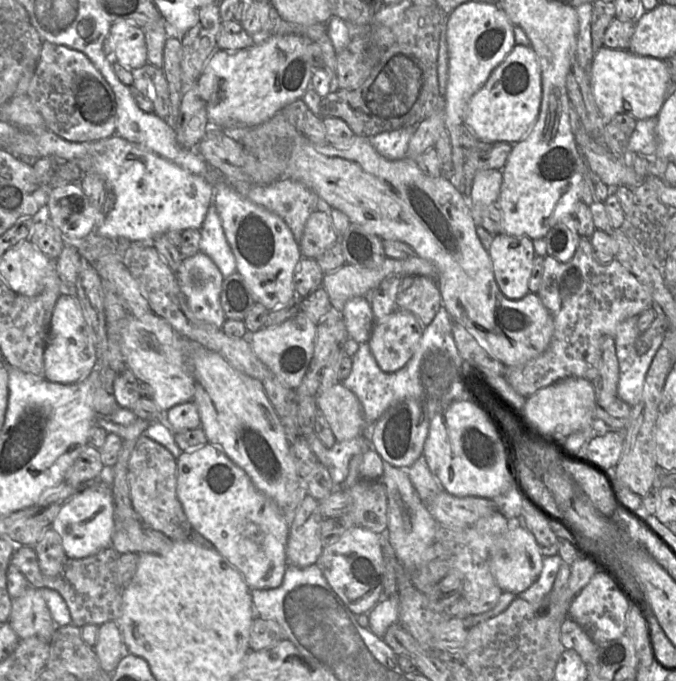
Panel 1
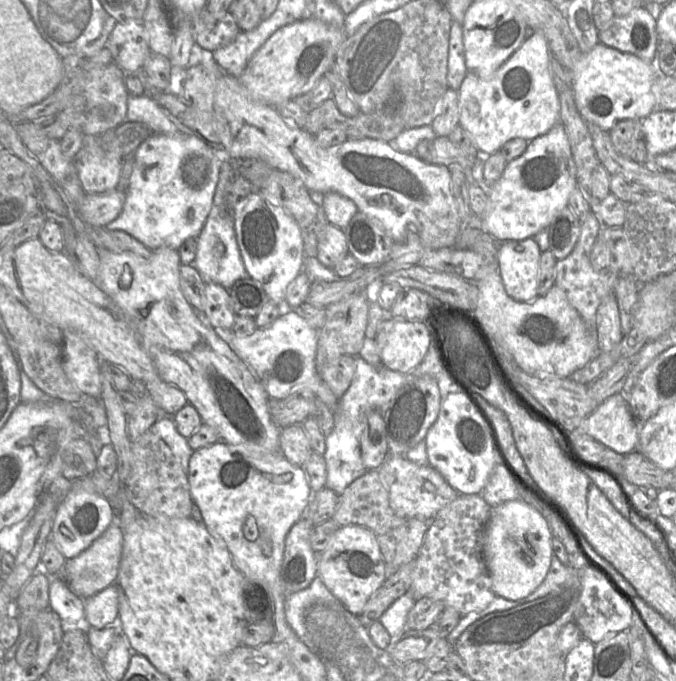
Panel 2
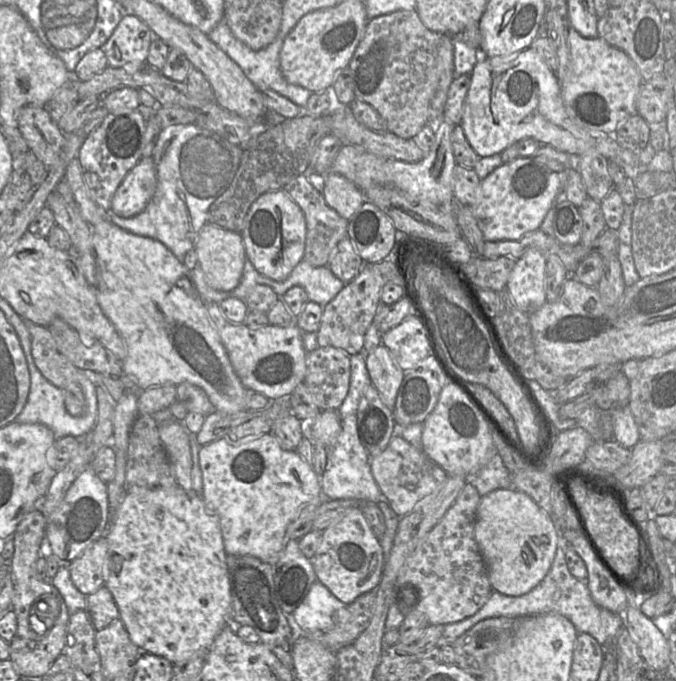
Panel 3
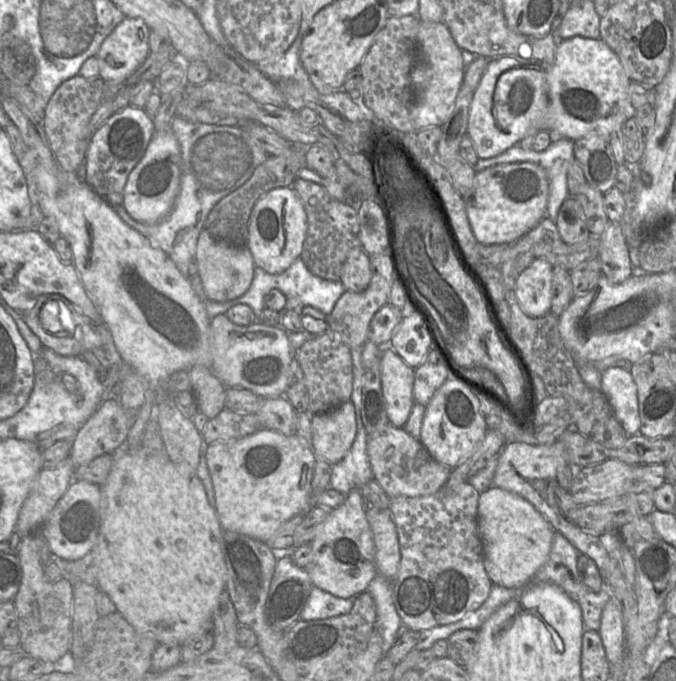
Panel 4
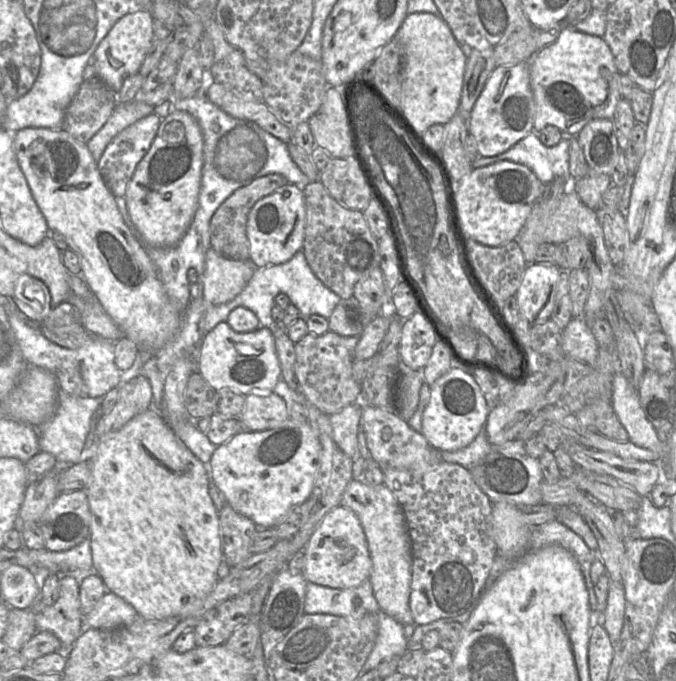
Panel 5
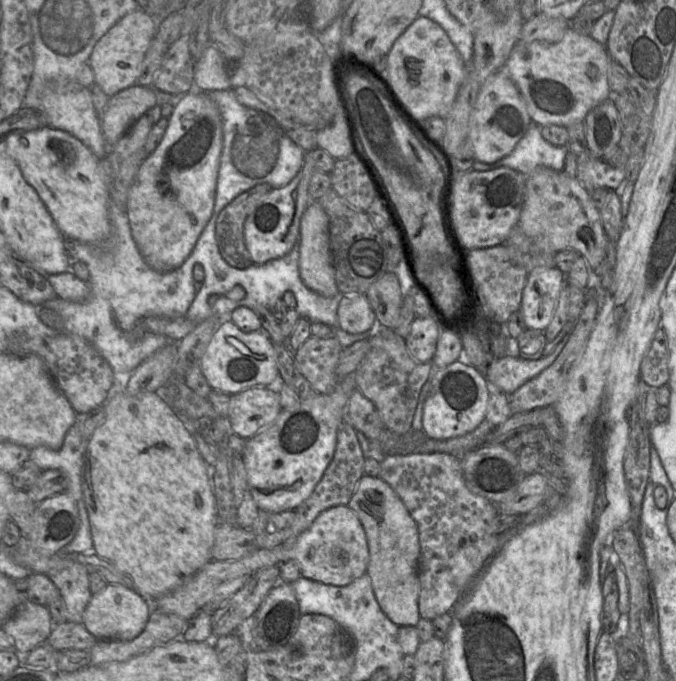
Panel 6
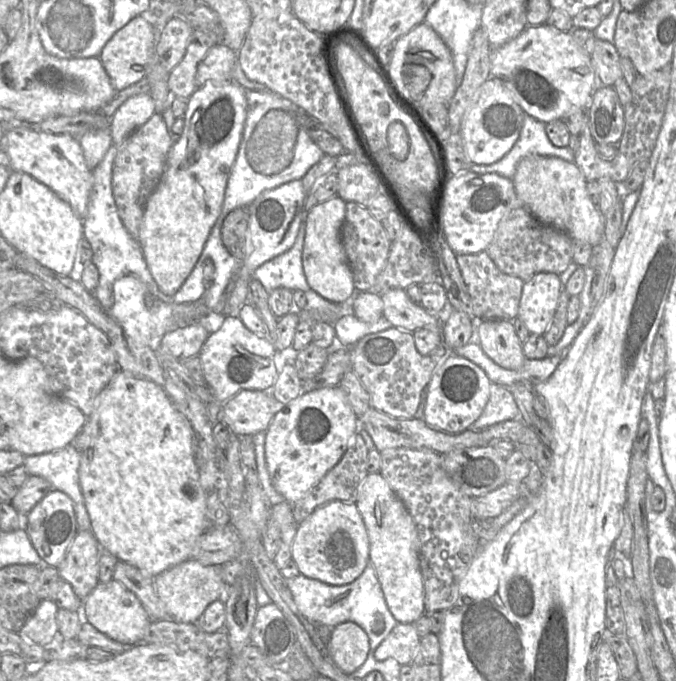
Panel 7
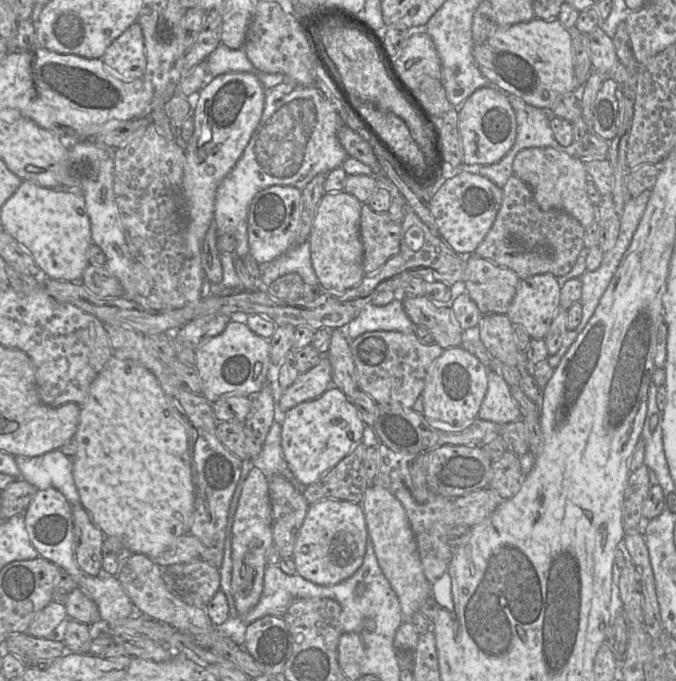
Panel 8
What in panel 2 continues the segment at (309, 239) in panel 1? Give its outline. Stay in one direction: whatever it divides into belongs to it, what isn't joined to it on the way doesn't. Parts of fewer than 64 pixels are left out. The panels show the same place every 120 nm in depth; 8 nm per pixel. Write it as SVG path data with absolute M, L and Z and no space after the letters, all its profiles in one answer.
M327 223L320 235L316 258L327 268L332 269L348 254L343 230Z

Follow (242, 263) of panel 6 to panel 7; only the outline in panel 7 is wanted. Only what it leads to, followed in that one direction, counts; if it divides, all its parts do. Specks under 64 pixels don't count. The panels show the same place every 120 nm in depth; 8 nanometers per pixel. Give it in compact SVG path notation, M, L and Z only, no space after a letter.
M249 206L232 210L221 227L222 242L227 251L239 261L246 255L246 231L249 222Z

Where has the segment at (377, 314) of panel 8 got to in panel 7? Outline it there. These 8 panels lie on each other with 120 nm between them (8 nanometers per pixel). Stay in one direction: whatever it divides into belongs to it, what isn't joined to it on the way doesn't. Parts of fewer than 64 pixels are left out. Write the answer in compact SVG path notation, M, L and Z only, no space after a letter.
M349 314L336 321L333 327L337 346L351 348L363 337L384 331L393 325L383 316L375 323L366 323Z

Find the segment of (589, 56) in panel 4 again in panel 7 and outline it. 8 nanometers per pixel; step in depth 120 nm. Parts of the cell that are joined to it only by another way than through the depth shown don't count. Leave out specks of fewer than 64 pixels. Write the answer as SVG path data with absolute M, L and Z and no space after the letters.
M546 23L528 25L517 37L493 50L490 76L502 82L525 114L548 124L572 108L588 109L598 87L591 55L575 42L570 31Z

